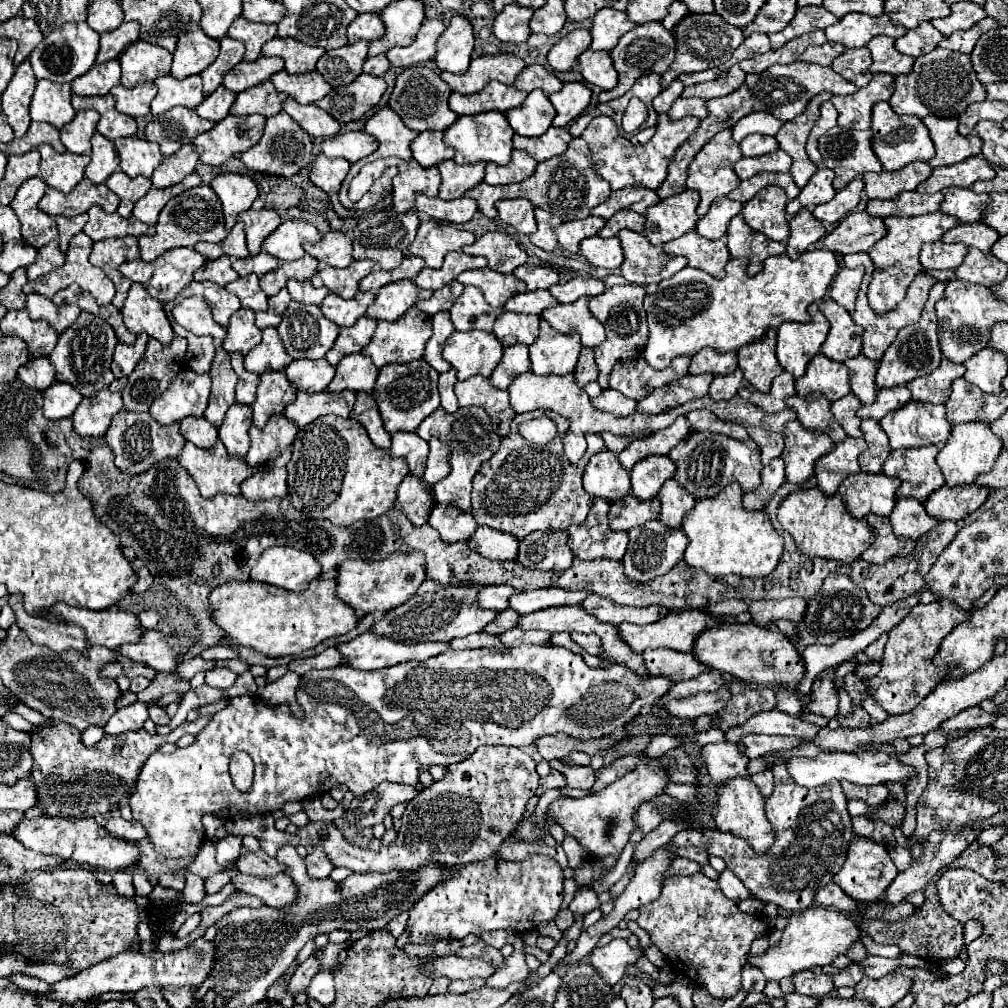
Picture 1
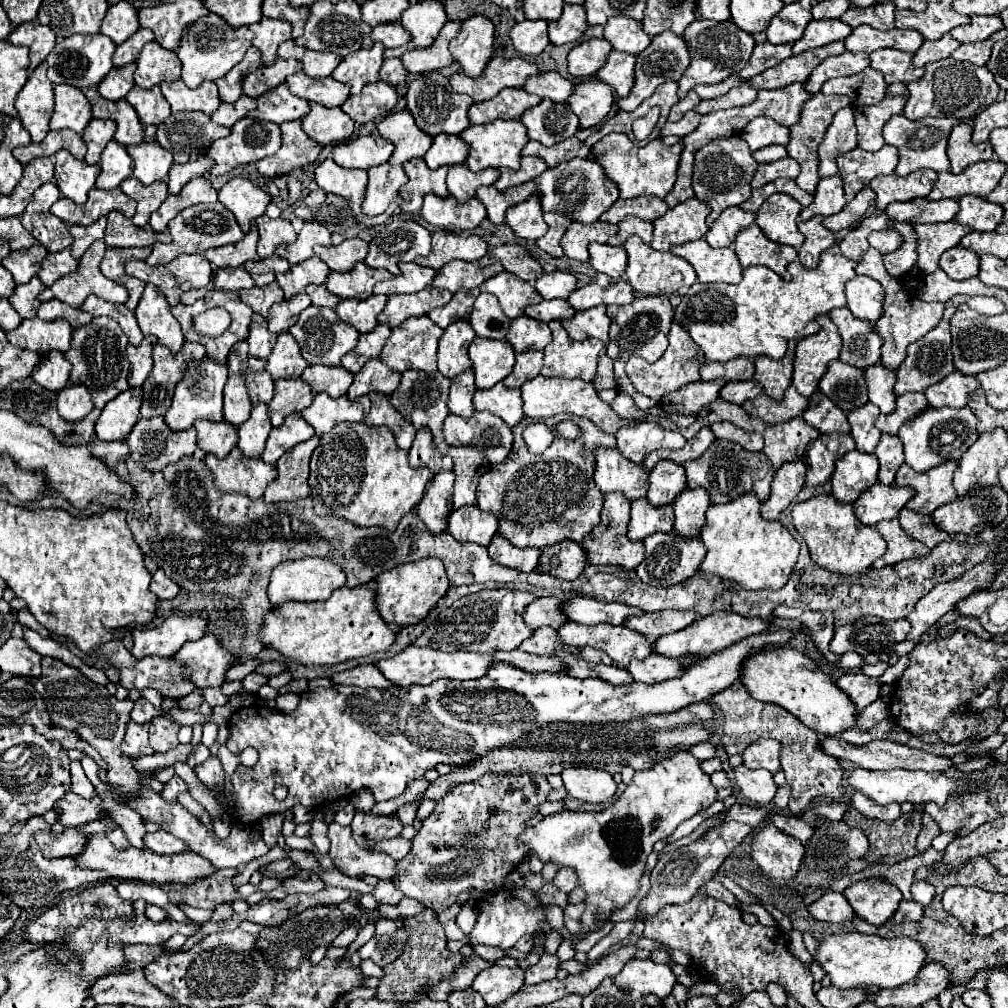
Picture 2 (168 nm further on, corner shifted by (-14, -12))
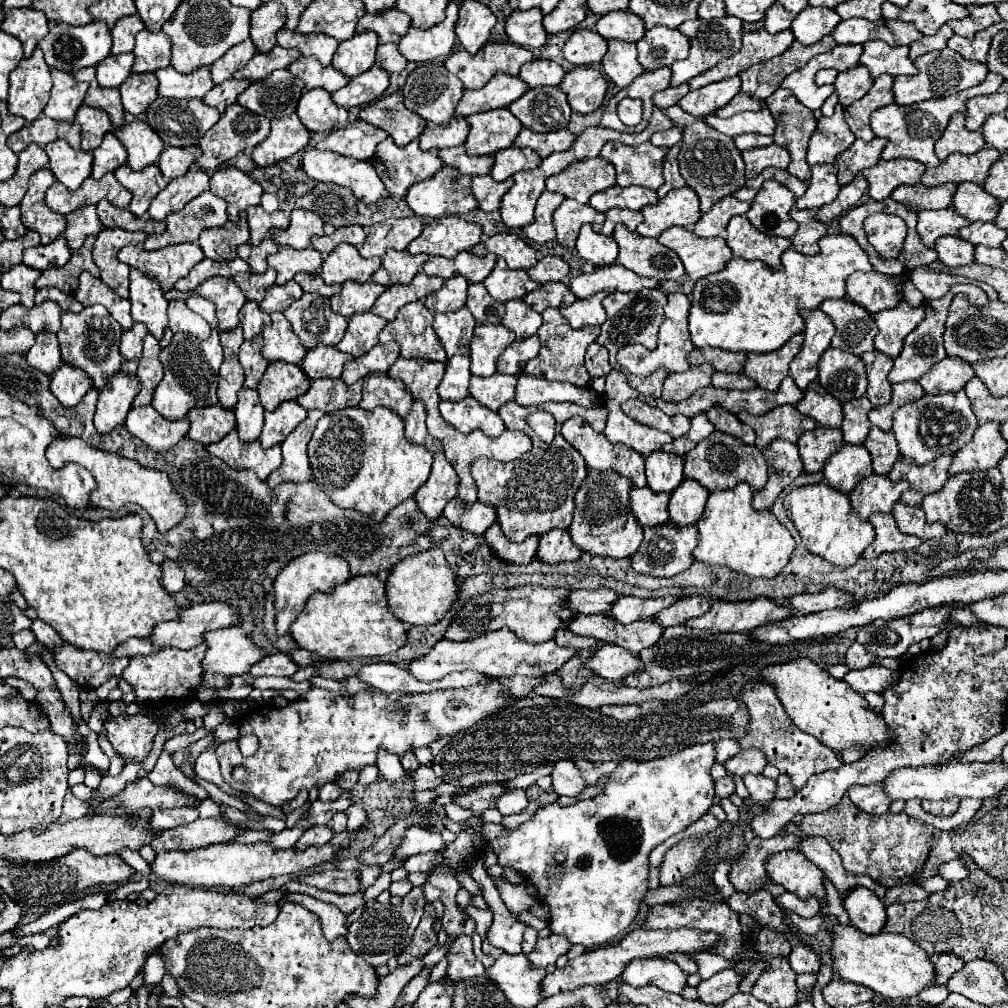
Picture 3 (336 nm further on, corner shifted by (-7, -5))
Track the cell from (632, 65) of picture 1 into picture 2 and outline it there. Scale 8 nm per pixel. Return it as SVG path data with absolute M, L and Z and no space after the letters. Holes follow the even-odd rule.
M662 32L662 34L654 36L652 44L644 52L640 52L636 58L638 58L636 60L636 84L634 84L632 92L626 98L618 100L620 110L626 110L626 112L632 112L642 100L652 96L654 90L660 84L664 84L666 80L674 80L674 82L680 80L680 76L684 74L684 70L690 64L690 54L688 54L686 42L680 36L676 36L674 32Z

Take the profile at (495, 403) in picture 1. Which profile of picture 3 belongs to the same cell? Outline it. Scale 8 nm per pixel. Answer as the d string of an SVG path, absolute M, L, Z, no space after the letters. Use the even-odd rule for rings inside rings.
M495 373L487 379L473 377L469 385L469 393L481 405L489 407L491 411L499 411L503 403L509 403L513 399L515 383L517 383L515 375L503 375L503 373Z

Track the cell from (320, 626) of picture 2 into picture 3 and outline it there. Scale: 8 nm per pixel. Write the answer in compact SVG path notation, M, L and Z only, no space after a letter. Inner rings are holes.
M379 575L351 577L347 583L333 587L331 593L319 591L311 595L289 629L289 635L301 649L323 659L387 655L405 643L405 633L405 623L393 617L387 609L385 583Z

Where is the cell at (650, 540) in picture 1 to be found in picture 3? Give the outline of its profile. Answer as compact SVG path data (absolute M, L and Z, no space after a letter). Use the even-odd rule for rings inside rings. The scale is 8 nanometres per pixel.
M671 523L657 525L657 527L643 527L643 541L637 553L631 557L631 565L637 573L653 575L653 577L673 577L689 569L693 563L693 549L697 547L697 527L677 527Z

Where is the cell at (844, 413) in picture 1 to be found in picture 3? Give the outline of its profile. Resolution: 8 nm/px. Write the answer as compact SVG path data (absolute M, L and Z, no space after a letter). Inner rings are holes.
M859 397L853 401L843 403L843 441L853 443L853 445L863 445L871 423L867 419L867 413L871 411L871 401L867 397Z

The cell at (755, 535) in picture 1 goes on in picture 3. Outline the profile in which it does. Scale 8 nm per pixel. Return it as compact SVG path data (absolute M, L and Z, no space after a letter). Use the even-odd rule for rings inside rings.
M739 483L729 491L713 491L709 495L707 507L697 521L699 545L693 551L697 561L725 565L751 577L775 577L787 565L795 549L795 539L771 511L755 511L751 497L753 489L749 483Z

